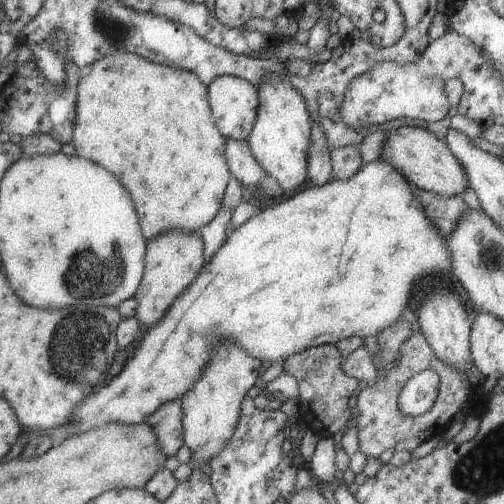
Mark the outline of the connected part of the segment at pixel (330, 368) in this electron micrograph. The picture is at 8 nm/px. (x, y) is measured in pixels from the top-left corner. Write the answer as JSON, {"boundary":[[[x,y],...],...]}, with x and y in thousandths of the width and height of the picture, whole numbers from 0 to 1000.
{"boundary":[[[663,681],[625,687],[575,704],[563,716],[563,740],[583,746],[593,762],[593,825],[605,849],[637,865],[663,865],[704,825],[694,810],[694,786],[714,760],[688,744],[677,728],[683,708]]]}

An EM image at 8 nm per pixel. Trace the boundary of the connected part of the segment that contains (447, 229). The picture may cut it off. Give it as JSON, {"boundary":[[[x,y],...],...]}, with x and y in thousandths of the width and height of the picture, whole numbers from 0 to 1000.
{"boundary":[[[825,369],[815,375],[821,389],[831,393],[841,421],[865,446],[871,462],[881,472],[895,462],[915,425],[933,413],[923,397],[923,389],[917,385],[889,389],[847,379]]]}

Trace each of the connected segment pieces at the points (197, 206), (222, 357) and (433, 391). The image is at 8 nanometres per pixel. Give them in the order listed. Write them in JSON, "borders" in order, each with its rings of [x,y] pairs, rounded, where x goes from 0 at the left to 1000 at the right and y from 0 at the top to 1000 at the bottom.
{"borders":[[[[258,101],[226,103],[187,123],[181,131],[181,141],[173,149],[165,149],[157,159],[151,202],[153,224],[141,282],[151,296],[149,306],[171,317],[194,321],[198,329],[206,329],[206,333],[212,333],[222,345],[230,345],[234,357],[238,357],[238,361],[250,369],[250,377],[262,385],[262,397],[266,397],[266,405],[270,405],[270,417],[274,417],[274,429],[278,429],[278,444],[282,444],[282,460],[286,460],[286,472],[292,476],[292,502],[284,554],[268,583],[268,591],[274,599],[272,621],[268,625],[280,641],[292,643],[296,651],[302,651],[308,639],[313,639],[313,633],[321,631],[321,625],[337,611],[345,593],[353,585],[359,585],[371,567],[377,567],[377,562],[393,548],[397,534],[409,522],[403,494],[407,484],[397,466],[397,456],[407,444],[413,444],[442,411],[440,399],[446,377],[460,349],[446,308],[450,274],[440,270],[440,264],[427,244],[419,210],[415,208],[411,169],[399,161],[399,155],[387,143],[313,127],[292,115],[260,105]]],[[[444,675],[431,687],[389,762],[359,786],[365,819],[363,863],[369,885],[381,897],[375,921],[383,929],[415,921],[454,879],[478,827],[482,790],[492,772],[508,762],[518,722],[510,710],[480,694],[480,688]]],[[[859,732],[823,734],[796,770],[790,810],[798,821],[823,827],[849,817],[865,798],[871,746]]]]}

